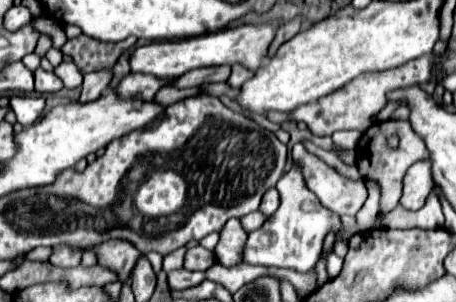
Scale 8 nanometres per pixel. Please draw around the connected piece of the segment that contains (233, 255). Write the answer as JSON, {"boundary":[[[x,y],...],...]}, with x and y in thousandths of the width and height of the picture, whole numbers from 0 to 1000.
{"boundary":[[[520,722],[502,728],[489,762],[485,762],[485,795],[471,821],[476,861],[489,881],[511,881],[524,874],[533,854],[533,815],[542,795],[542,768],[529,755],[529,735]]]}

